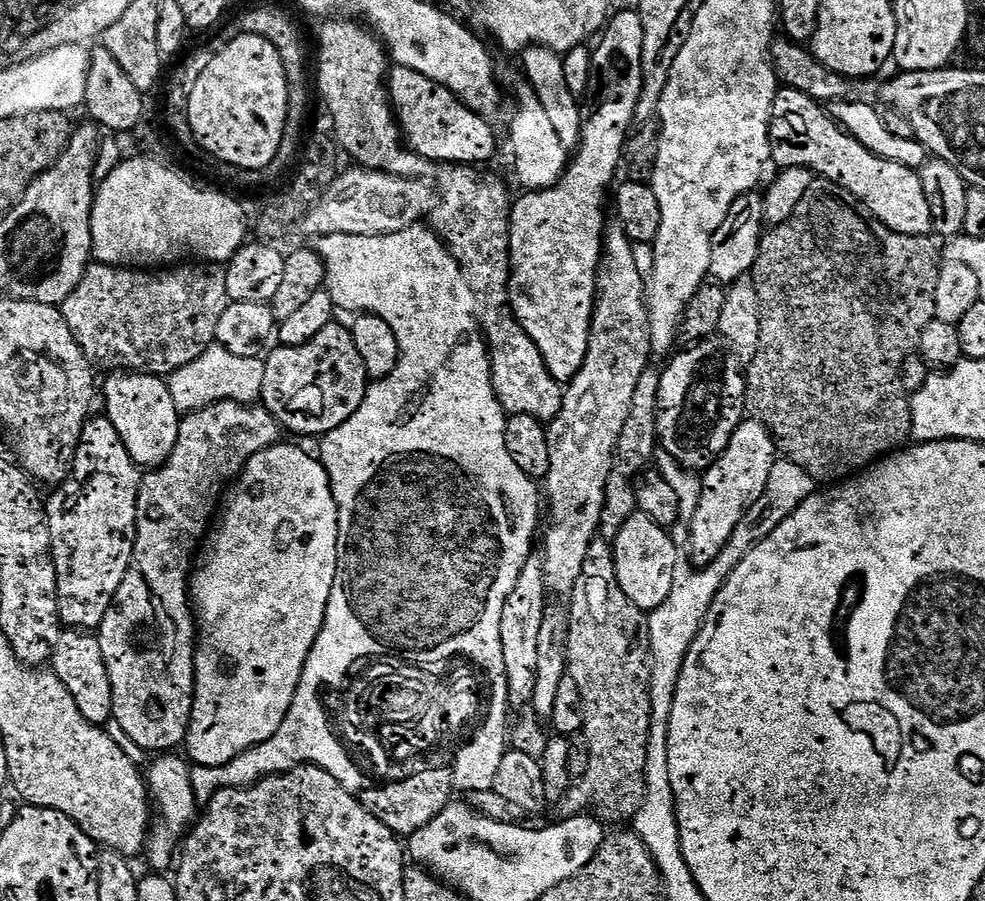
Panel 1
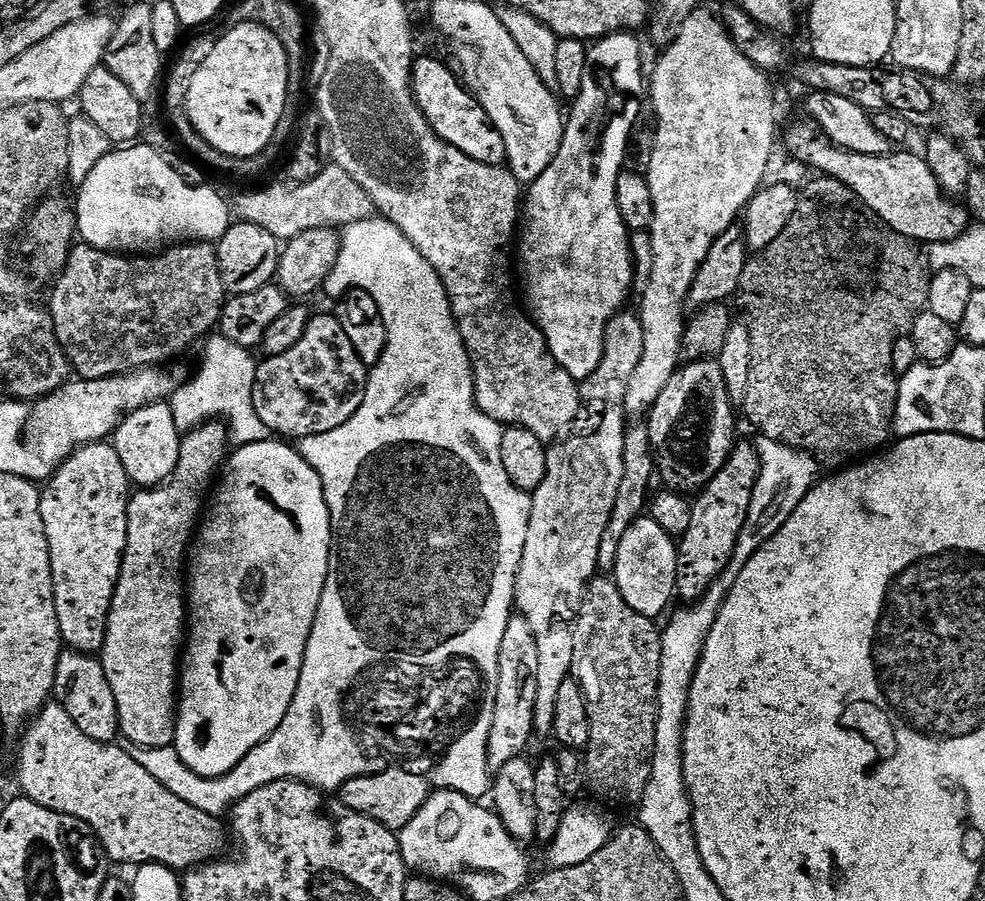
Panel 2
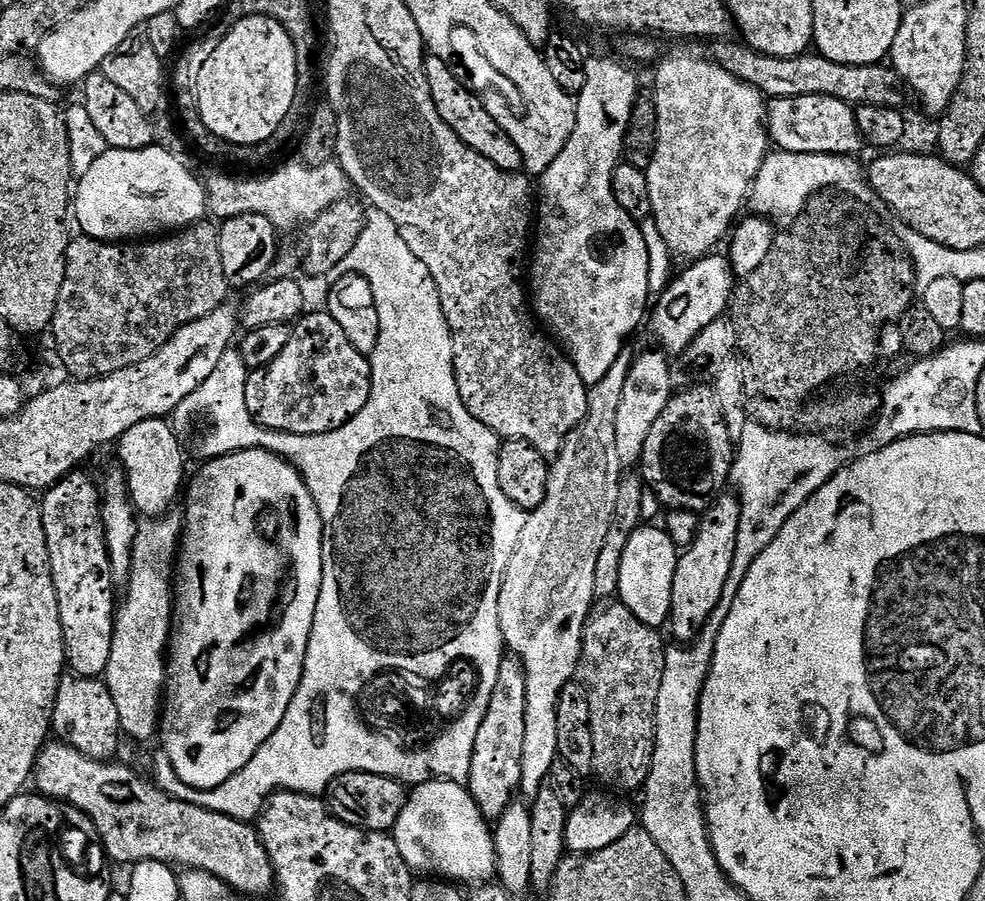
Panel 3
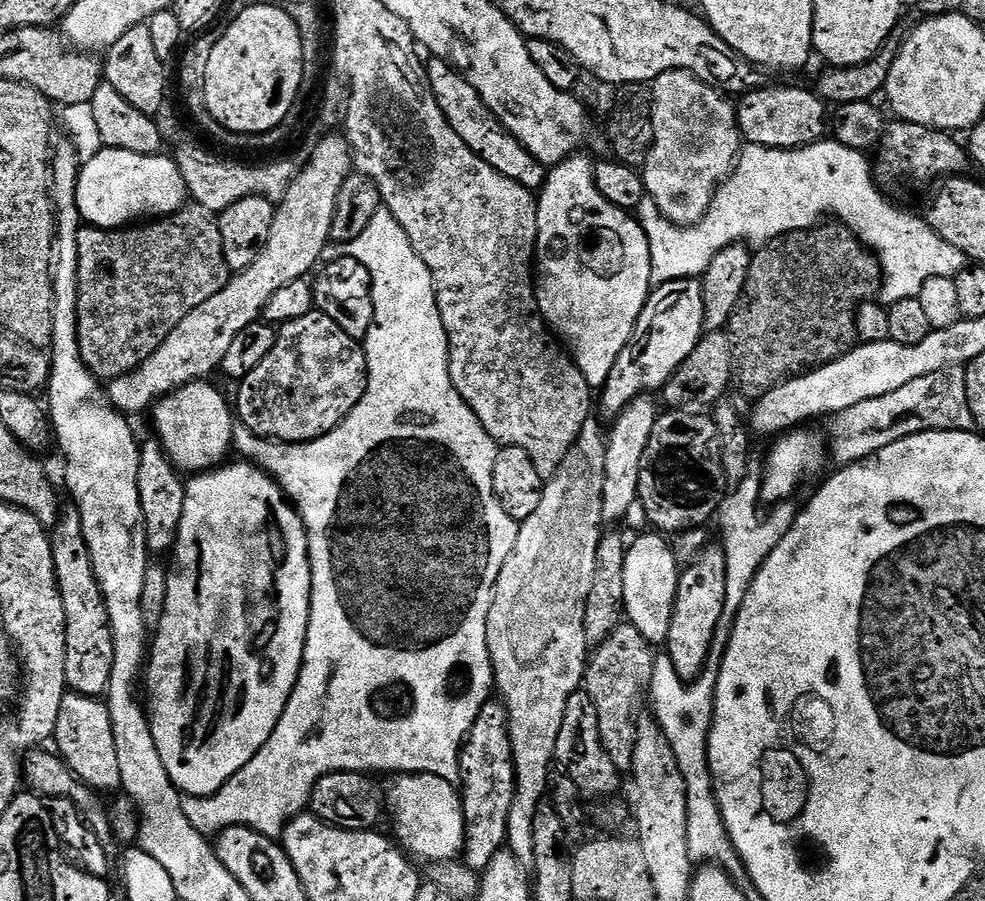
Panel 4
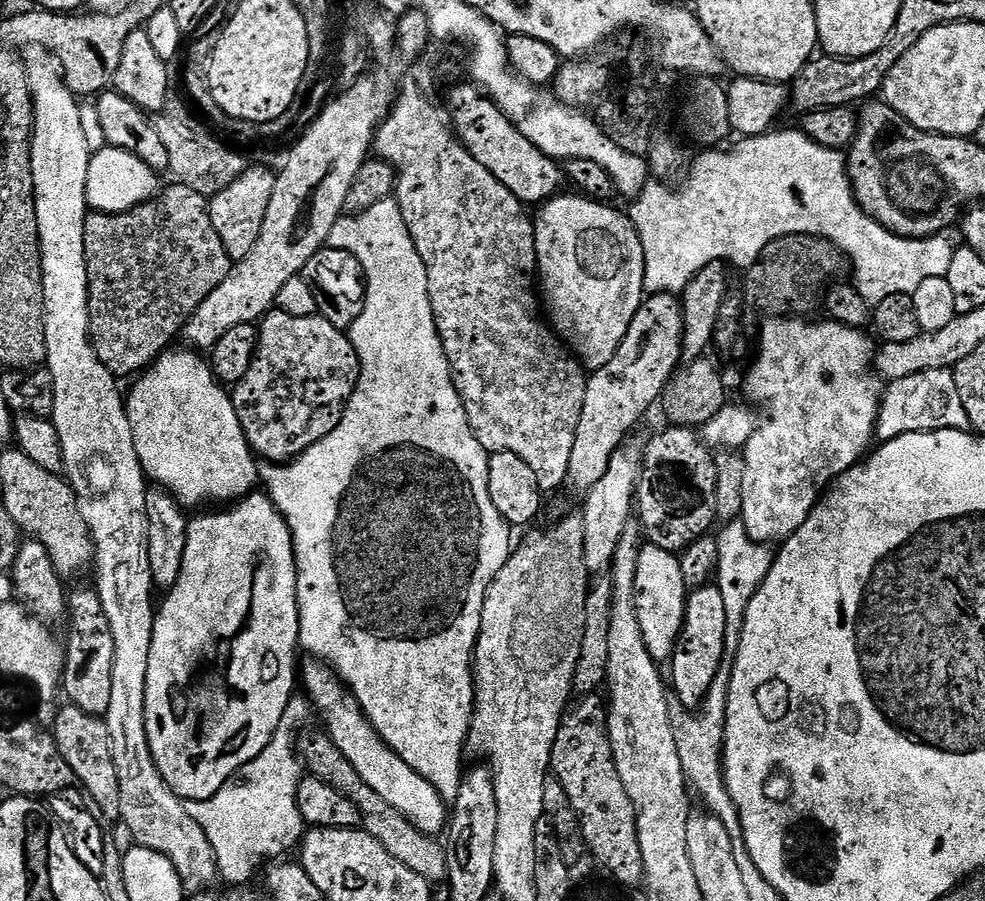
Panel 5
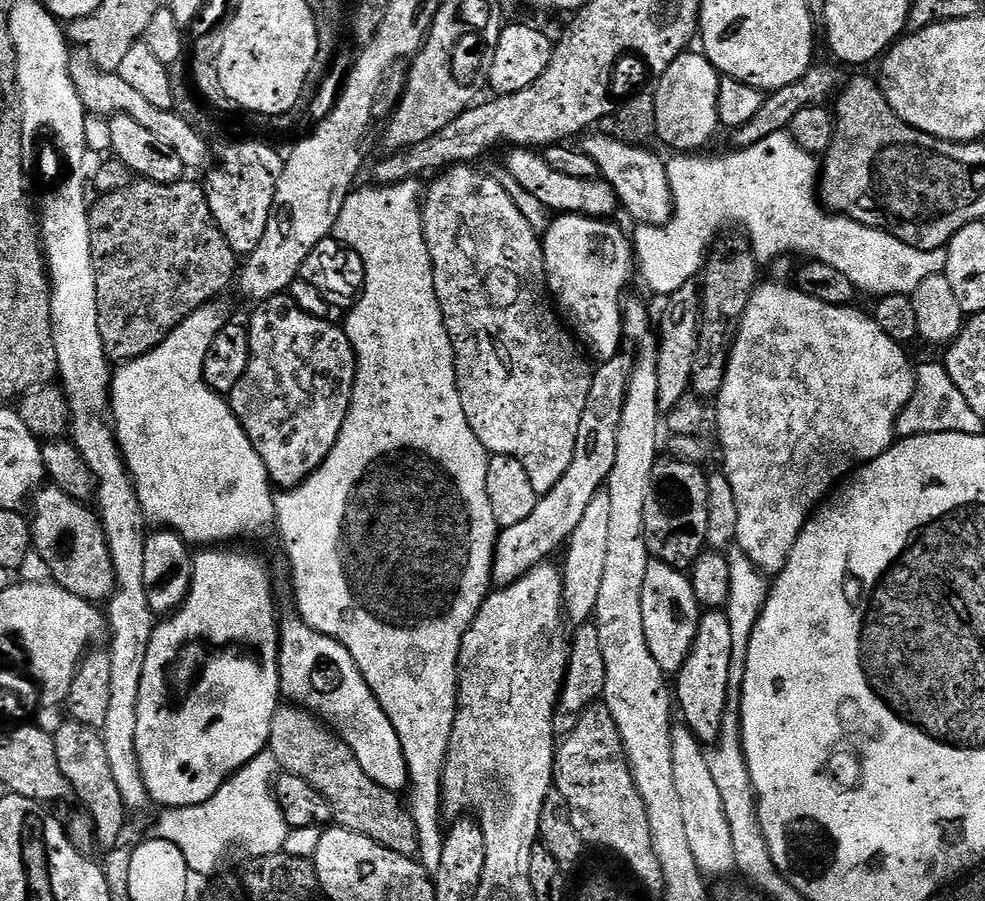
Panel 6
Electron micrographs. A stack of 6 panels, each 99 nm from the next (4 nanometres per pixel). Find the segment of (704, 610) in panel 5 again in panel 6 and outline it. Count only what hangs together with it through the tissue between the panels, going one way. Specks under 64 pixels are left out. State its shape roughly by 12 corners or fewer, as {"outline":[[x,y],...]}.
{"outline":[[727,611],[701,615],[674,676],[683,723],[705,746],[728,710],[734,638]]}

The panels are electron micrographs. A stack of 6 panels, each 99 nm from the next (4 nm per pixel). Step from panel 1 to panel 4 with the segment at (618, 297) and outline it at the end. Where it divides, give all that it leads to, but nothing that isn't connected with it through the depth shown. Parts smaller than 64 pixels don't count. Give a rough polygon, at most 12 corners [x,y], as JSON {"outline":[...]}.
{"outline":[[606,428],[520,524],[486,626],[508,709],[507,851],[534,862],[558,730],[590,659]]}

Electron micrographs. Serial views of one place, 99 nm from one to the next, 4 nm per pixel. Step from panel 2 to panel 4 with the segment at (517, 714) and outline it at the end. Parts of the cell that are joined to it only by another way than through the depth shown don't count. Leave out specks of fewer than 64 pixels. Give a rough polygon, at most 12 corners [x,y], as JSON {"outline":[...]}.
{"outline":[[481,703],[460,750],[462,859],[483,873],[508,839],[508,709]]}

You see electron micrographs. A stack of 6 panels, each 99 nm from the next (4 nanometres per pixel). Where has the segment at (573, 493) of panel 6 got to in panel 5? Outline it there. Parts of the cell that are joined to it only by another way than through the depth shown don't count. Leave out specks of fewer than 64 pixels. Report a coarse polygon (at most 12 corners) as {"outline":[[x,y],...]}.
{"outline":[[651,293],[588,377],[567,491],[586,494],[682,364],[684,305]]}

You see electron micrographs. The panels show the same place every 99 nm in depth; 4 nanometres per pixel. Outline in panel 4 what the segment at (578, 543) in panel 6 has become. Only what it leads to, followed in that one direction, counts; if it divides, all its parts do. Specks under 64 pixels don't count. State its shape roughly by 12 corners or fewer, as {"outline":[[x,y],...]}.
{"outline":[[651,395],[611,421],[605,521],[637,503],[646,442],[658,419]]}

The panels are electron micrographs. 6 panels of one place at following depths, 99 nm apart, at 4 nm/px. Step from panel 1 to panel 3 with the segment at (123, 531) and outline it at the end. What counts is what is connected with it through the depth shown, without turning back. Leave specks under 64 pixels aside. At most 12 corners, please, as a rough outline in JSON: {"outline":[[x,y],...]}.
{"outline":[[70,472],[40,504],[64,658],[103,677],[114,587],[102,488]]}

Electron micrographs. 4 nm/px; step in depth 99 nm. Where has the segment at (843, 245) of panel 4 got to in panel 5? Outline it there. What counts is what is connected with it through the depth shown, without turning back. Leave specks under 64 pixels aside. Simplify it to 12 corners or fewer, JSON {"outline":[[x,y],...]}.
{"outline":[[783,236],[747,269],[764,314],[808,314],[846,268],[821,236]]}

